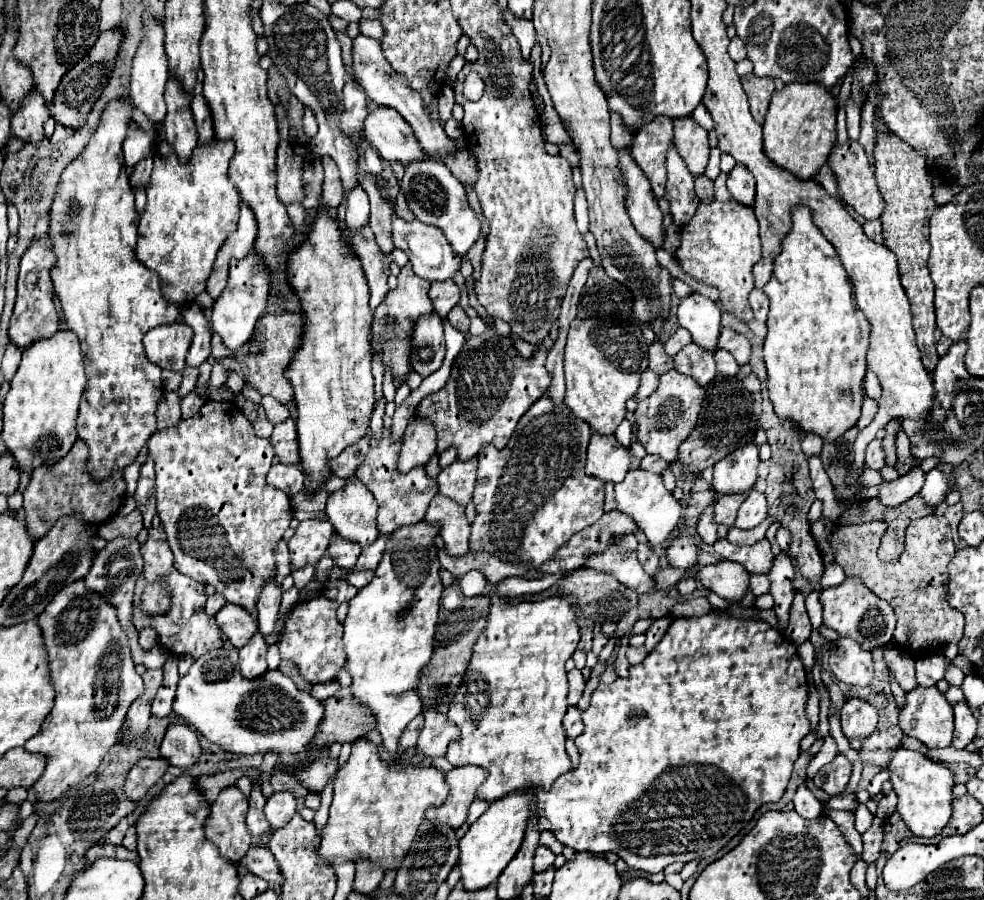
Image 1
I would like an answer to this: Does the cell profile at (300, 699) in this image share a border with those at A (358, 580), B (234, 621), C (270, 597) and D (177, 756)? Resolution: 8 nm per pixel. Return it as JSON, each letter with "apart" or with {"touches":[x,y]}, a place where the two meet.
{"A":"apart","B":{"touches":[233,646]},"C":"apart","D":{"touches":[188,723]}}

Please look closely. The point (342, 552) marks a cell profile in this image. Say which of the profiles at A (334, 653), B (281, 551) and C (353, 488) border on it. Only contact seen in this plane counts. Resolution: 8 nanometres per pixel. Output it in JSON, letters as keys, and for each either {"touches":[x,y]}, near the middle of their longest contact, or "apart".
{"A":"apart","B":"apart","C":{"touches":[349,539]}}

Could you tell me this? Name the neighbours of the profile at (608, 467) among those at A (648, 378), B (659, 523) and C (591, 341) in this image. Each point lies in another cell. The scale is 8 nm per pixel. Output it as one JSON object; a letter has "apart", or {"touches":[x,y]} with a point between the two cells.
{"A":"apart","B":{"touches":[623,478]},"C":{"touches":[602,433]}}

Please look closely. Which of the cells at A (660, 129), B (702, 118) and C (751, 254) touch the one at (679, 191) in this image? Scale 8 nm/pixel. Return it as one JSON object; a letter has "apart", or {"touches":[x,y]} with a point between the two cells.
{"A":{"touches":[666,170]},"B":"apart","C":{"touches":[692,217]}}

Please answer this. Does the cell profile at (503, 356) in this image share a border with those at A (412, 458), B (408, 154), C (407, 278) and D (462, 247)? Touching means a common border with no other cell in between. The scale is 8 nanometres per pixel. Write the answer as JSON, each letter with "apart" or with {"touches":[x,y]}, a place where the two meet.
{"A":{"touches":[434,430]},"B":"apart","C":"apart","D":"apart"}

